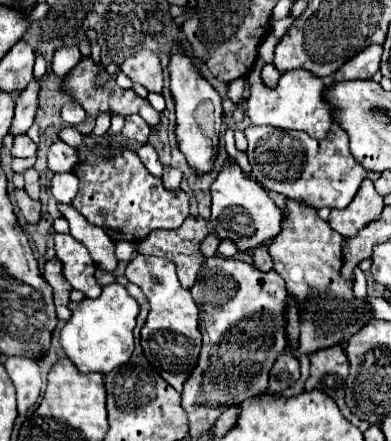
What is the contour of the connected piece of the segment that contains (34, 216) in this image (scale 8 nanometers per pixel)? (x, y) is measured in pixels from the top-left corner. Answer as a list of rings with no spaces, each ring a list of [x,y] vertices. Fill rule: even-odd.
[[[16,188],[16,200],[18,200],[18,206],[20,206],[20,212],[22,216],[30,222],[30,224],[36,224],[40,220],[40,200],[32,200],[24,188]]]

